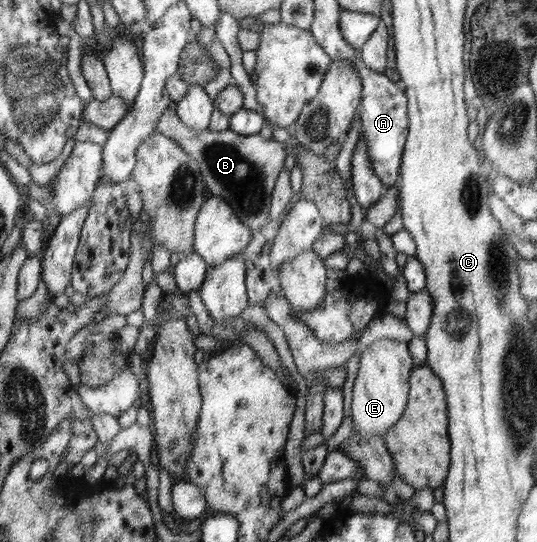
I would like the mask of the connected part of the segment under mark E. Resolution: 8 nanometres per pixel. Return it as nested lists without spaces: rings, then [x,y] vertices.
[[[381,338],[370,344],[360,360],[351,404],[353,432],[361,438],[383,437],[401,420],[405,409],[408,408],[409,376],[416,363],[413,361],[408,342],[388,338]]]

